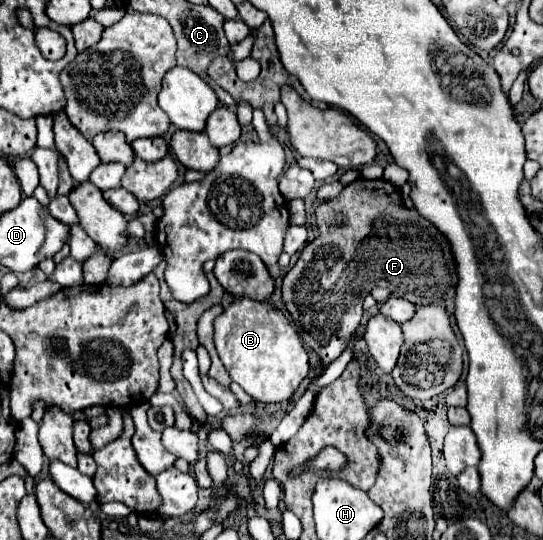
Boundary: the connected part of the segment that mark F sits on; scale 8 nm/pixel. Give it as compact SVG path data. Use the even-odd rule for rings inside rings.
M356 179L342 189L342 193L334 199L324 201L314 209L318 237L310 241L302 251L298 261L284 277L284 305L290 317L296 323L296 329L304 343L308 343L320 357L322 355L340 355L346 347L346 341L356 333L356 327L362 319L362 303L364 297L374 287L386 287L392 295L404 297L412 301L416 307L424 307L430 303L448 305L448 311L454 311L454 293L458 287L458 271L456 261L450 249L450 241L440 233L430 221L422 219L418 211L410 211L400 197L398 187L392 187L384 181L384 187L376 181ZM344 211L346 221L344 227L330 227L332 213Z

